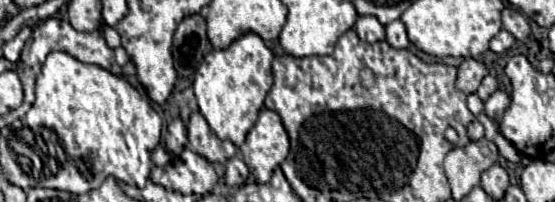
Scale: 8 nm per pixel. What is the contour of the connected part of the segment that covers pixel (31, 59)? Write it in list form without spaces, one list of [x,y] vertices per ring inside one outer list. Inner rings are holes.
[[[51,17],[51,19],[43,21],[41,25],[37,25],[37,27],[33,29],[31,39],[25,41],[25,47],[23,47],[23,51],[21,51],[21,59],[17,61],[17,75],[19,75],[19,79],[21,79],[21,83],[23,83],[23,89],[25,89],[25,101],[23,101],[25,105],[31,105],[31,103],[35,101],[35,77],[39,75],[41,65],[45,63],[45,57],[49,55],[49,51],[65,51],[65,53],[69,53],[71,57],[75,57],[77,61],[81,61],[81,63],[99,65],[99,67],[107,69],[107,71],[113,73],[113,75],[121,75],[121,67],[115,63],[113,51],[105,45],[105,39],[103,39],[103,35],[101,35],[99,31],[83,35],[83,33],[77,33],[77,31],[71,27],[69,21],[65,21],[65,19],[53,19],[53,17]]]

